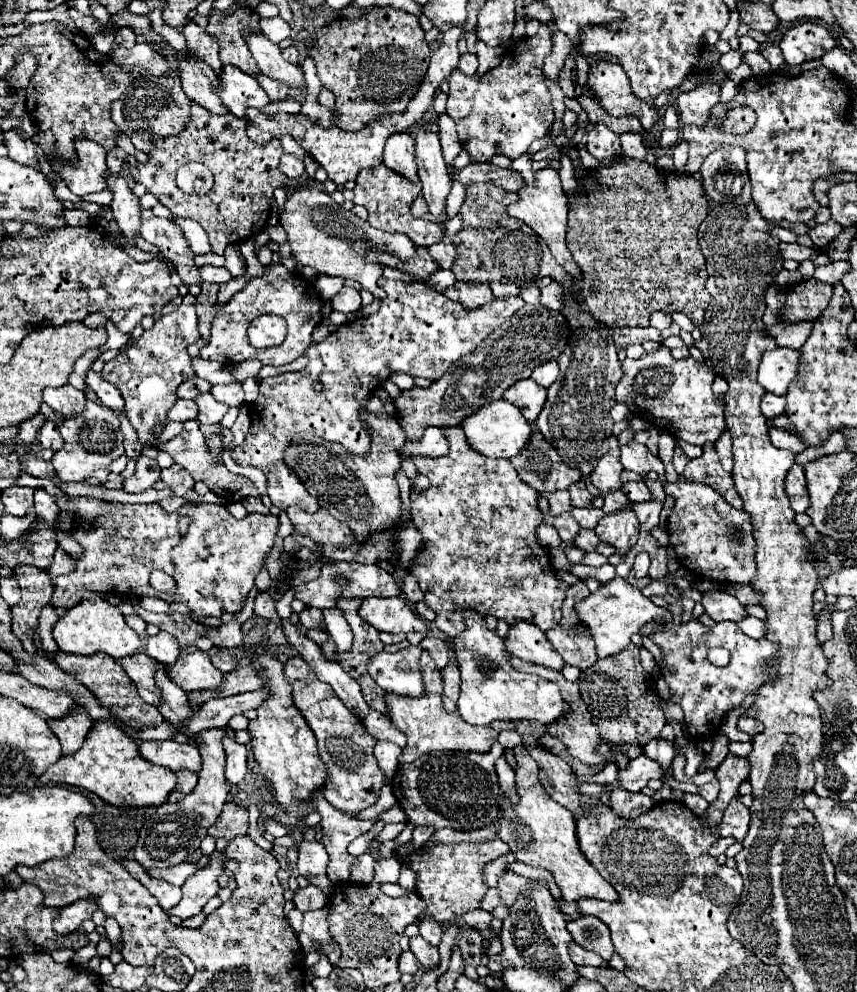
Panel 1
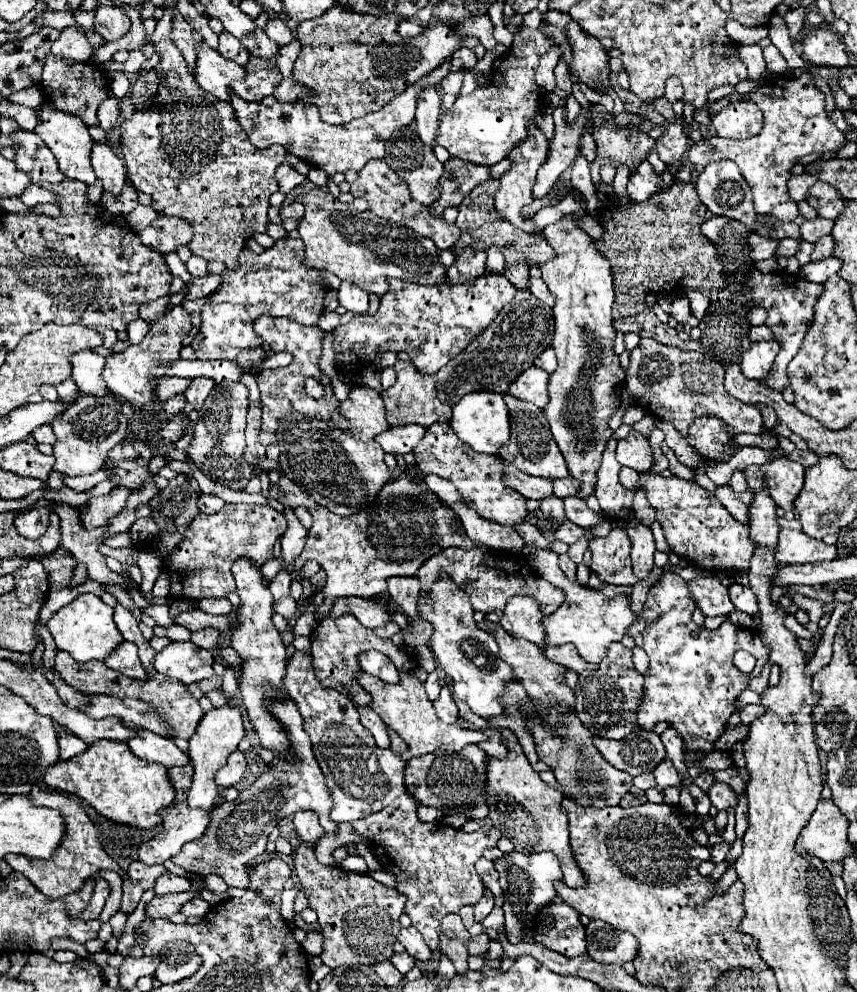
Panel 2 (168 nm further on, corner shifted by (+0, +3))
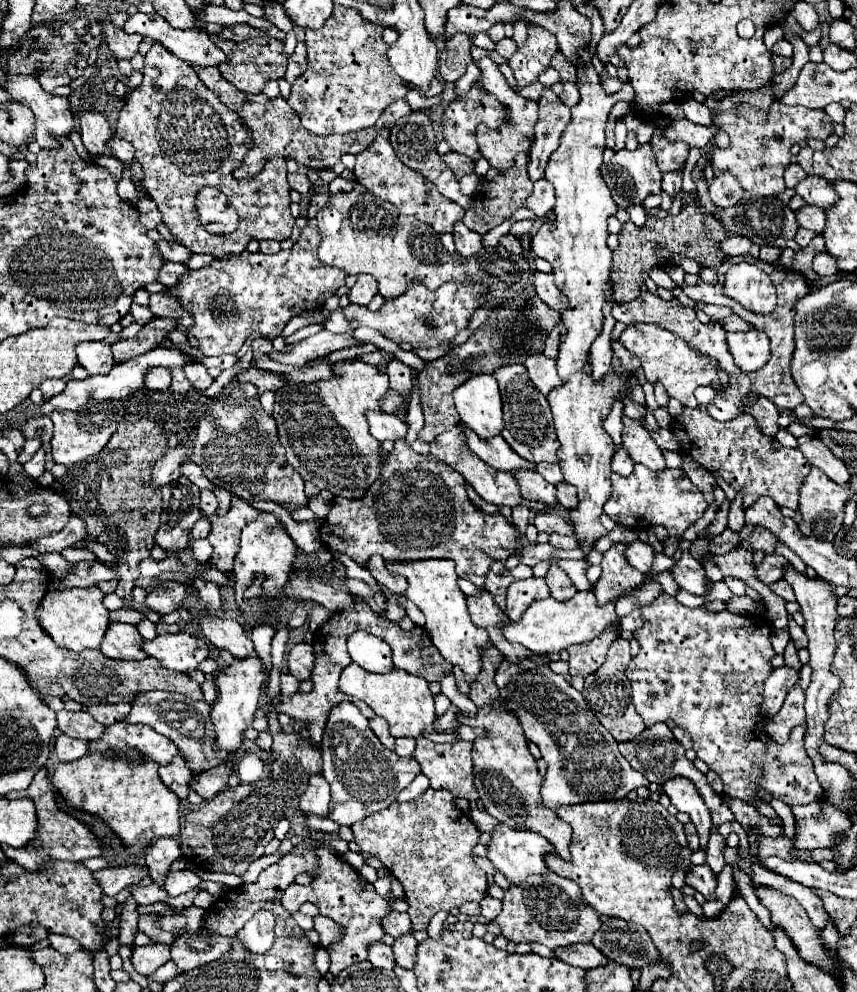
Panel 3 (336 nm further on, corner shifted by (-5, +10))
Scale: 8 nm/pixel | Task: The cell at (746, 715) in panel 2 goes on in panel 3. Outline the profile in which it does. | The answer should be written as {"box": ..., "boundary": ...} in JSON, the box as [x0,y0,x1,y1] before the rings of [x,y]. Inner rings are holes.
{"box":[761,667,799,717],"boundary":[[[777,667],[773,669],[773,673],[769,675],[767,683],[765,683],[765,691],[763,691],[763,703],[761,703],[761,715],[765,717],[773,717],[779,713],[787,691],[797,683],[799,675],[793,667]]]}

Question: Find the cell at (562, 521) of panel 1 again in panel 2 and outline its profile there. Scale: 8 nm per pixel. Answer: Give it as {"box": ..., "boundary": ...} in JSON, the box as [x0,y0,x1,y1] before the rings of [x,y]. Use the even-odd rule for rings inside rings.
{"box":[540,496,566,524],"boundary":[[[550,496],[546,500],[540,500],[540,510],[554,522],[554,524],[562,524],[566,520],[564,510],[562,510],[562,500],[556,496]]]}

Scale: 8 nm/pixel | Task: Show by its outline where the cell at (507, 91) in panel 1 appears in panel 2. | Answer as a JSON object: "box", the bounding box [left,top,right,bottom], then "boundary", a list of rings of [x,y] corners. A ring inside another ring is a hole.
{"box":[436,28,554,166],"boundary":[[[520,28],[514,34],[514,42],[504,56],[502,66],[492,72],[490,86],[476,88],[468,96],[458,96],[454,106],[442,114],[436,144],[444,146],[450,156],[472,164],[492,166],[500,162],[514,144],[528,136],[526,122],[532,122],[544,104],[544,96],[534,82],[534,72],[540,56],[552,44],[554,40],[544,36],[540,30]]]}

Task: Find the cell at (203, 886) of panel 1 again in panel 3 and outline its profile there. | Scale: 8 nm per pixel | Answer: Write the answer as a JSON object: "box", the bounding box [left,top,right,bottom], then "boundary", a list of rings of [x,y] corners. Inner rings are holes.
{"box":[131,885,169,905],"boundary":[[[149,885],[149,887],[133,887],[131,895],[137,899],[139,905],[153,905],[157,901],[165,901],[169,897],[169,893],[165,889],[159,889],[157,885]]]}

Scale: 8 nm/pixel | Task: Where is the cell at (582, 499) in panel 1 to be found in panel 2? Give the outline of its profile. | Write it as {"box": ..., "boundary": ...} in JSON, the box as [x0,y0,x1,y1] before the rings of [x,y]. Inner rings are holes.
{"box":[552,478,580,498],"boundary":[[[562,478],[562,480],[552,480],[552,490],[554,496],[558,498],[566,498],[566,496],[576,496],[580,482],[576,478]]]}

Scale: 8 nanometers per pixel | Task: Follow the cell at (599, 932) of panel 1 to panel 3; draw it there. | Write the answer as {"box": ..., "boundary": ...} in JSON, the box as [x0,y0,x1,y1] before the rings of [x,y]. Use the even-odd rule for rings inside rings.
{"box":[591,919,657,967],"boundary":[[[607,919],[591,941],[607,959],[615,963],[623,963],[627,967],[643,967],[653,965],[657,961],[657,949],[649,937],[649,933],[625,919]]]}

